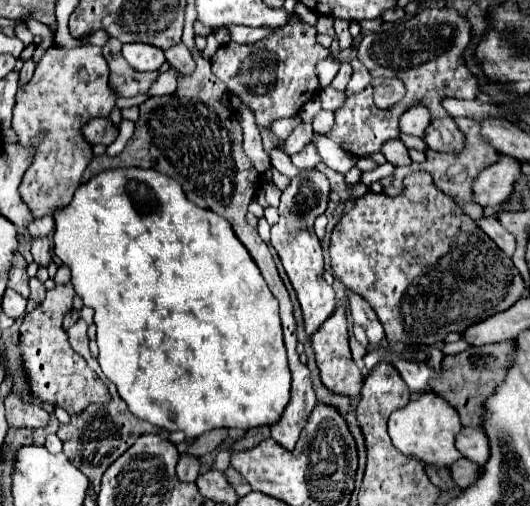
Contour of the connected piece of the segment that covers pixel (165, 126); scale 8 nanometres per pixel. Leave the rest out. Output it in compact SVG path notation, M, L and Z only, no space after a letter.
M198 48L192 52L192 56L196 60L196 66L200 66L200 70L192 72L190 76L178 74L178 88L174 94L154 96L154 98L148 98L144 104L140 104L140 118L136 120L136 128L134 128L132 138L126 144L126 150L116 158L96 156L86 168L82 182L90 180L92 176L104 170L126 168L126 166L128 168L130 166L152 168L174 180L180 180L180 184L186 182L190 190L198 192L206 200L206 206L212 212L216 212L218 216L224 216L232 224L234 234L246 246L252 260L260 268L266 284L270 286L272 294L280 302L284 344L288 350L288 362L292 370L292 402L288 404L284 418L280 418L280 422L272 426L270 430L272 430L272 438L282 448L294 450L300 438L300 432L306 426L308 416L312 414L316 406L316 396L312 390L310 372L298 360L298 354L296 354L296 322L294 322L288 290L284 288L278 276L278 270L276 270L276 264L272 260L268 246L260 240L256 228L248 226L246 222L248 204L252 202L256 188L260 186L260 176L256 168L252 166L252 162L248 162L248 156L242 150L242 128L240 128L236 114L232 114L232 110L228 110L226 106L220 106L220 92L226 90L224 82L220 82L212 74L210 62L202 58L202 52Z

